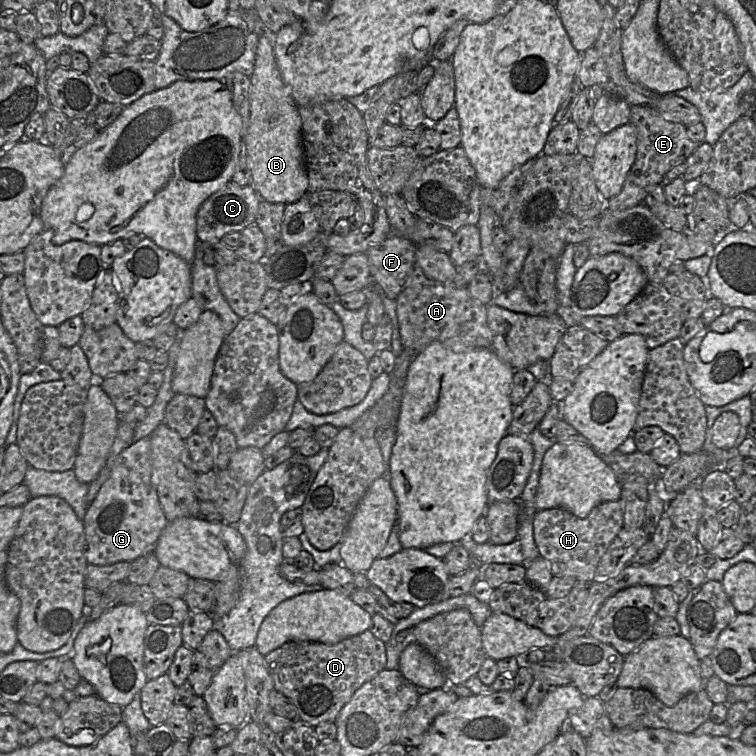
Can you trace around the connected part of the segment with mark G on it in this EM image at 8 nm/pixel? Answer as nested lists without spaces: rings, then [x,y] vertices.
[[[144,437],[114,459],[109,477],[87,509],[83,520],[86,561],[98,566],[132,562],[147,548],[155,547],[167,524],[152,483],[150,439]]]

